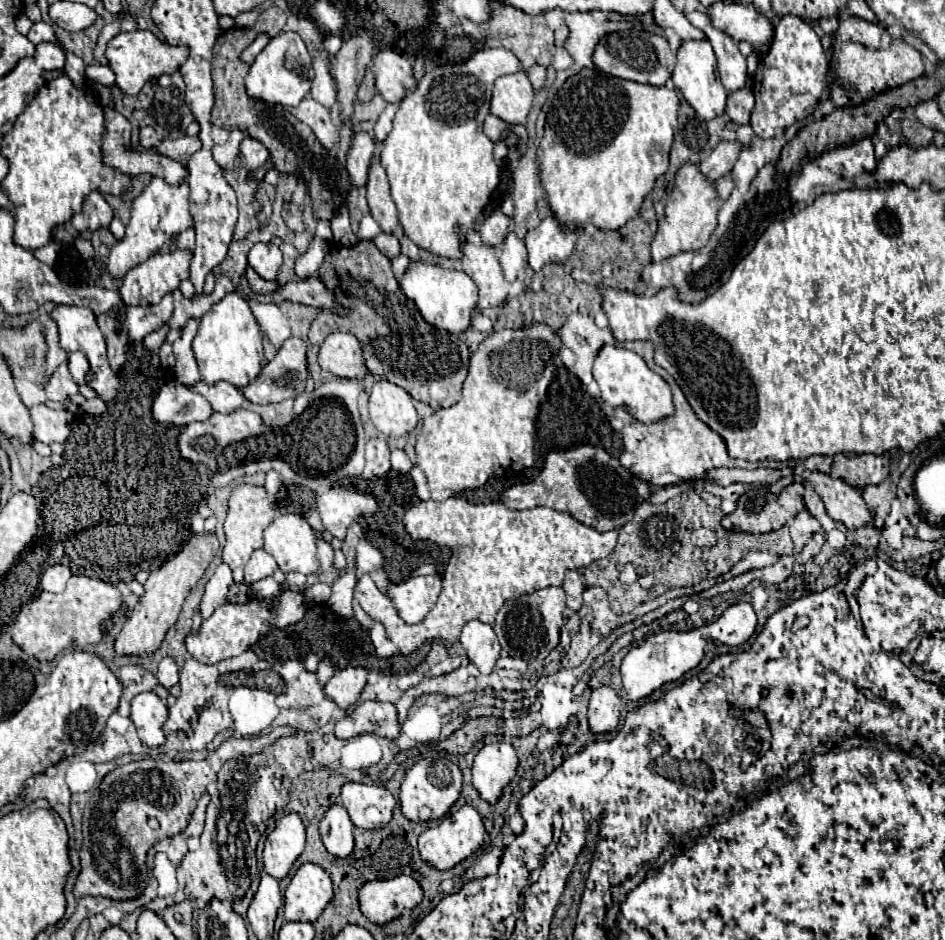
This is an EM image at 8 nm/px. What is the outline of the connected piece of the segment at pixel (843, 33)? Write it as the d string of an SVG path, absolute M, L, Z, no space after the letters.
M858 16L840 20L832 38L832 68L828 74L828 98L834 106L862 104L874 94L902 86L922 74L922 54L902 38L890 36L884 26L866 22Z

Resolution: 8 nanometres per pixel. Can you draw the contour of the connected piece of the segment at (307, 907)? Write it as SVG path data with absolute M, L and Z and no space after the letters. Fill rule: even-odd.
M312 862L302 864L284 892L284 916L292 922L314 922L332 900L330 876Z

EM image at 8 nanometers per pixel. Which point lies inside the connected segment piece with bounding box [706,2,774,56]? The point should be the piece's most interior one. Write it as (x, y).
(741, 21)

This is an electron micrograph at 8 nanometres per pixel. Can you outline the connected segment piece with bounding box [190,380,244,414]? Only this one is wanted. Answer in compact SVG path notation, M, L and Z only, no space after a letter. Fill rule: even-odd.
M196 382L190 386L190 390L202 394L214 412L222 412L222 414L228 414L236 408L240 408L240 404L244 402L244 396L238 392L236 386L228 384L228 382L216 382L212 386L208 386L206 382Z

